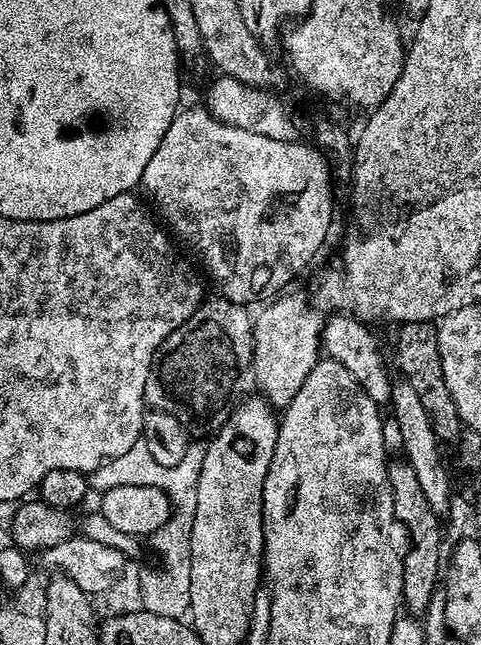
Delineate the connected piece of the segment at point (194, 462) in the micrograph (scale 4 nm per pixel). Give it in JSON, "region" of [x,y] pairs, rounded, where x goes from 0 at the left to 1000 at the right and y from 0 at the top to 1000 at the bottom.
{"region":[[[293,679],[287,685],[229,716],[216,718],[185,736],[185,752],[193,761],[212,766],[220,760],[247,753],[320,753],[347,766],[358,795],[345,809],[314,826],[308,842],[324,856],[341,881],[326,888],[316,881],[297,879],[289,890],[291,930],[297,947],[328,952],[331,957],[376,960],[395,946],[395,826],[412,778],[412,741],[418,740],[418,726],[426,710],[428,691],[416,685],[393,687],[387,705],[368,721],[335,722],[320,715],[312,695]]]}

